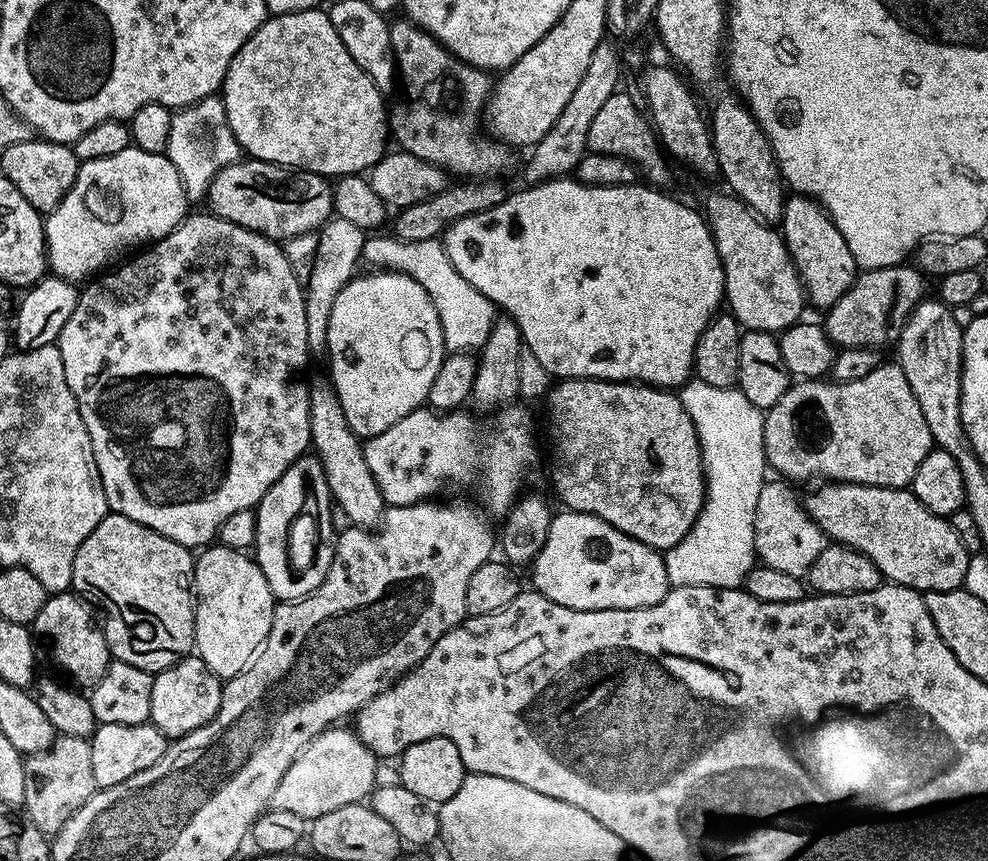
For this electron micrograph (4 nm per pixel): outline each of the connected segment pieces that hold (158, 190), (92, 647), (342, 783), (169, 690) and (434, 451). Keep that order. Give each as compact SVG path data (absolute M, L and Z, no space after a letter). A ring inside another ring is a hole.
M129 146L119 154L110 154L110 158L83 161L74 186L44 221L51 275L73 282L87 281L119 261L127 248L136 250L166 238L189 215L188 207L184 179L163 152L150 154Z
M75 591L58 592L49 595L46 606L38 610L38 618L34 618L30 625L31 631L39 639L41 636L42 639L48 640L48 648L52 651L57 666L85 686L98 683L102 674L106 674L110 663L103 627L98 626L97 621L96 624L92 621L91 610L93 611Z
M333 726L318 733L312 743L301 748L272 794L271 807L290 810L311 822L338 806L361 803L377 787L378 757L360 741L351 727ZM365 795L365 796L364 796Z
M189 654L174 666L155 673L150 690L150 722L163 736L185 736L198 726L206 726L214 714L218 714L224 689L220 677L205 666L200 657Z
M512 402L499 409L488 429L479 428L465 410L437 412L421 406L394 422L390 430L367 437L362 444L366 466L370 466L370 474L374 474L384 492L385 505L428 502L444 487L468 488L480 476L483 511L489 517L504 517L521 495L520 487L528 471L536 464L536 432L532 429L532 416L523 406Z

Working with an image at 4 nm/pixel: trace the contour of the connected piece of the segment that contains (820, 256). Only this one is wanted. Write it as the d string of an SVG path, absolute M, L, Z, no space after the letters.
M799 194L789 195L785 199L784 216L778 221L778 228L792 256L800 282L804 285L807 303L821 310L831 308L838 298L842 298L842 294L846 294L846 290L850 290L858 275L858 265L854 254L850 254L850 246L846 246L846 238L842 238L838 226L834 226L818 200Z

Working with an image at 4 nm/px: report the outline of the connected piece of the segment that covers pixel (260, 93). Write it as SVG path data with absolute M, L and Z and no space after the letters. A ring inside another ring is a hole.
M317 6L315 8L311 8L310 10L302 10L301 12L287 12L281 16L275 14L269 15L268 19L264 21L263 26L261 26L258 31L255 32L255 34L253 34L246 43L244 43L242 50L238 50L238 54L234 54L234 58L226 70L226 78L224 79L224 87L222 89L222 99L224 102L224 109L226 110L226 122L234 134L234 138L240 143L241 149L243 149L243 151L247 153L251 159L265 160L271 164L283 164L286 168L301 168L304 172L313 172L319 176L339 178L341 176L355 176L357 174L367 173L386 154L386 147L384 148L384 143L389 143L390 140L390 116L386 111L386 104L384 108L385 97L376 89L374 82L358 66L358 62L354 62L354 58L350 58L350 54L346 50L346 46L342 46L342 38L338 38L338 30L334 30L334 22L330 22L328 13L323 7Z

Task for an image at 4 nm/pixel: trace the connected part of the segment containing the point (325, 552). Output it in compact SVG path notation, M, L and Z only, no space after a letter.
M314 454L298 457L284 471L282 478L278 478L278 482L274 482L274 486L270 486L270 490L266 490L266 494L254 509L256 513L254 559L256 565L262 570L262 574L266 574L266 582L270 582L272 595L280 602L301 600L302 597L318 590L318 586L322 586L322 582L330 570L330 562L334 558L336 548L328 548L328 544L324 544L324 548L320 548L320 560L316 560L316 568L308 568L308 572L304 572L304 576L300 576L300 580L292 580L292 576L288 576L288 568L284 568L284 524L288 524L288 516L292 516L292 512L296 512L296 508L300 508L300 500L304 500L304 496L308 496L308 492L316 492L316 496L320 496L320 528L324 528L324 536L328 536L328 532L332 528L331 510L334 501L328 494L328 483L324 477L320 460Z

